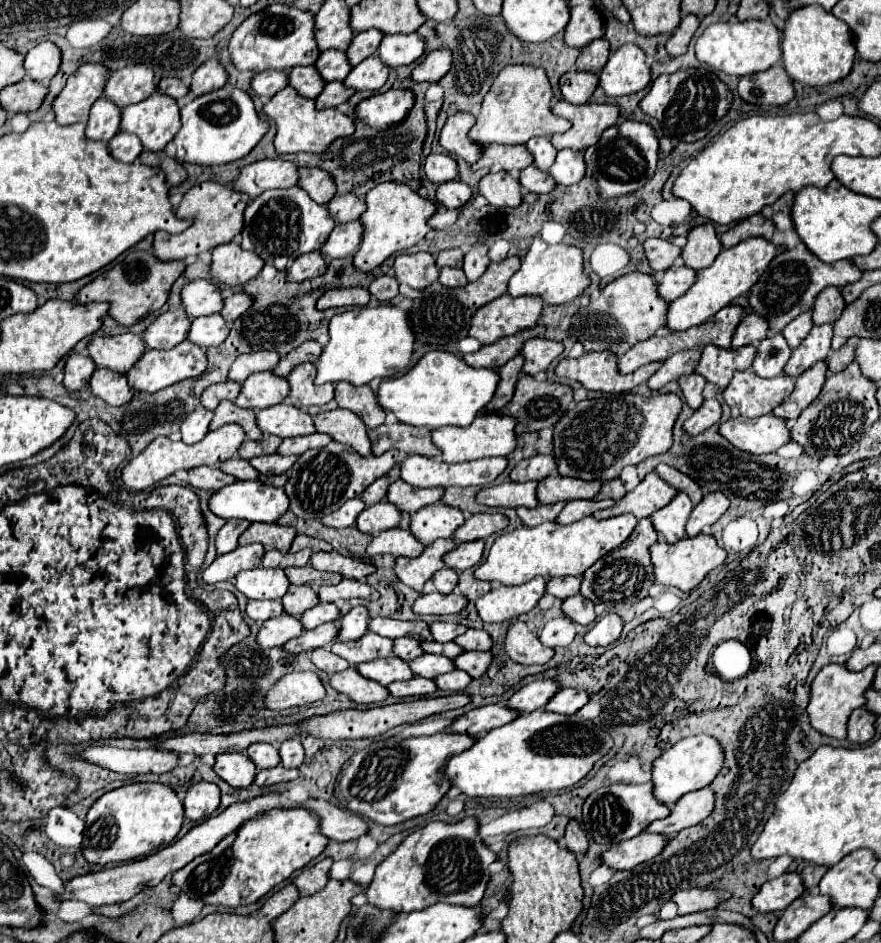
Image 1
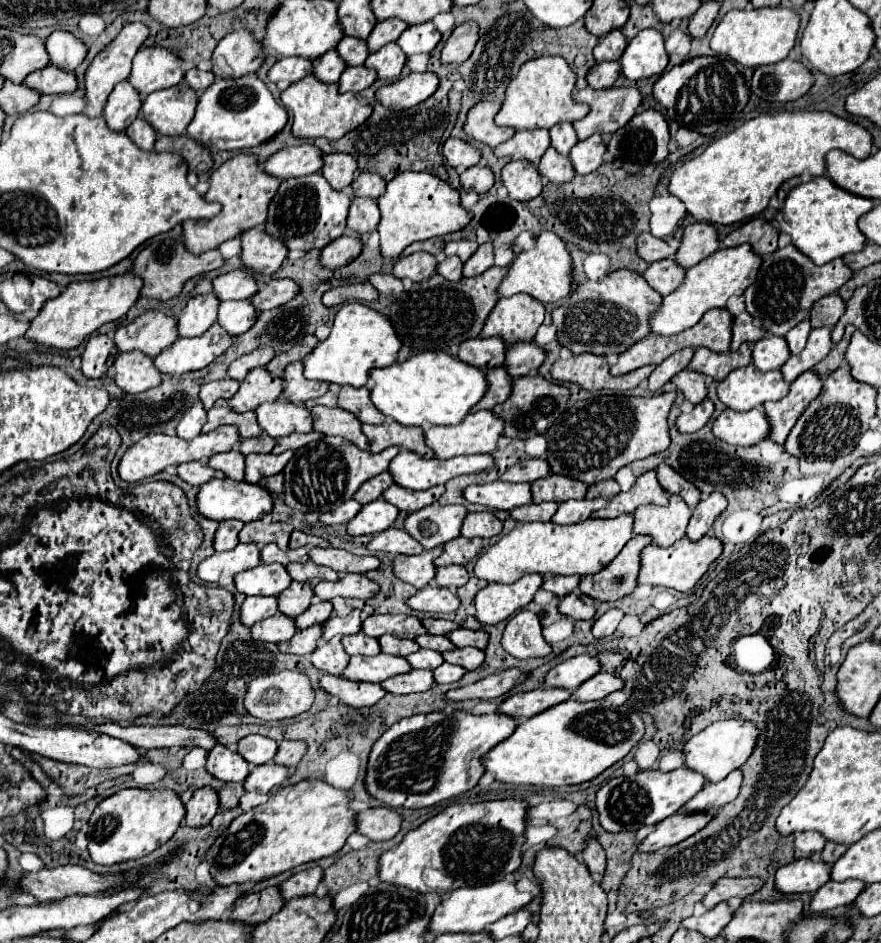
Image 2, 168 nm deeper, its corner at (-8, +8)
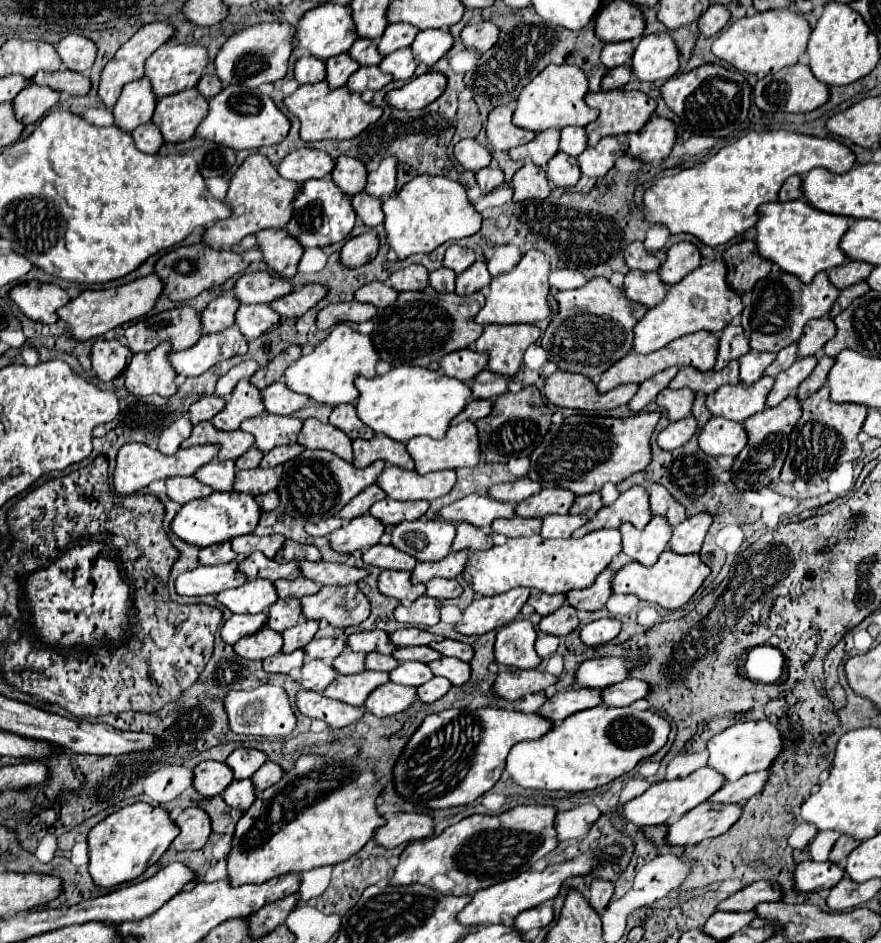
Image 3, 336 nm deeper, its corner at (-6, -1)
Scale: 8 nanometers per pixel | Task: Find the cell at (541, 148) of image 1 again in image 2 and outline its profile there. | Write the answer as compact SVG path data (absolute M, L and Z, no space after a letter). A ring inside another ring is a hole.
M564 122L564 124L556 124L550 130L550 138L552 138L552 146L560 152L560 154L568 154L574 144L578 144L578 136L576 130L572 126L572 122Z

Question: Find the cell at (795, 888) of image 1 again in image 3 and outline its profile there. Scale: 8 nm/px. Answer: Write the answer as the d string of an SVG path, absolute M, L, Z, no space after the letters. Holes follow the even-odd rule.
M802 861L794 871L794 891L796 893L826 891L826 889L832 889L842 877L844 877L844 871L836 863Z

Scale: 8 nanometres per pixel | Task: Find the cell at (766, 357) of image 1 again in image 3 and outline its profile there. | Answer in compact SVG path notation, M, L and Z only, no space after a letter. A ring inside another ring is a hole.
M752 351L740 359L740 381L754 383L764 375L764 369L776 359L776 353Z

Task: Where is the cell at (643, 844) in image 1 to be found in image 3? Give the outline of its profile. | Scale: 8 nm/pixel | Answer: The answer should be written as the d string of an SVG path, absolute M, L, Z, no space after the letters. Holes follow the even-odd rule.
M702 803L668 827L666 843L686 847L718 837L738 821L740 811L738 805L718 805L716 809L710 803Z

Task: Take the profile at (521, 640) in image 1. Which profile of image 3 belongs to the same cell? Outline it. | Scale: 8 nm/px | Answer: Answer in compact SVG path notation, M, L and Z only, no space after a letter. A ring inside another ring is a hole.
M528 619L512 621L506 627L502 627L496 635L496 661L518 669L536 669L542 663L542 659L538 657L534 643L536 629Z

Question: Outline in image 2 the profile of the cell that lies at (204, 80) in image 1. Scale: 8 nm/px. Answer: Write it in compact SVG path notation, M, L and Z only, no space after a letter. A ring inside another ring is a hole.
M234 30L220 40L212 54L212 72L216 78L240 78L254 74L264 64L260 38L248 30Z

